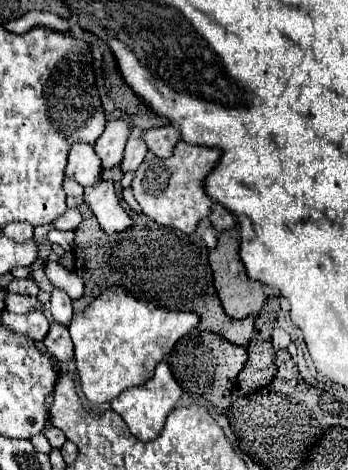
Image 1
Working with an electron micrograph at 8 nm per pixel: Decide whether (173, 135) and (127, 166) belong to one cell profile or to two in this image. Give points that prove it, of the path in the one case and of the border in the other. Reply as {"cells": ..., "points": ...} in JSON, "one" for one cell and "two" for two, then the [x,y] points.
{"cells":"two","points":[[141,133],[142,140],[146,143],[146,146],[148,147],[148,154]]}

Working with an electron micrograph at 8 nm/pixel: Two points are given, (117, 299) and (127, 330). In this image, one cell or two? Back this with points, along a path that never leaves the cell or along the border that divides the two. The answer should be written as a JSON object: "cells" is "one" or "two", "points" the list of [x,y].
{"cells":"one","points":[[124,308]]}

